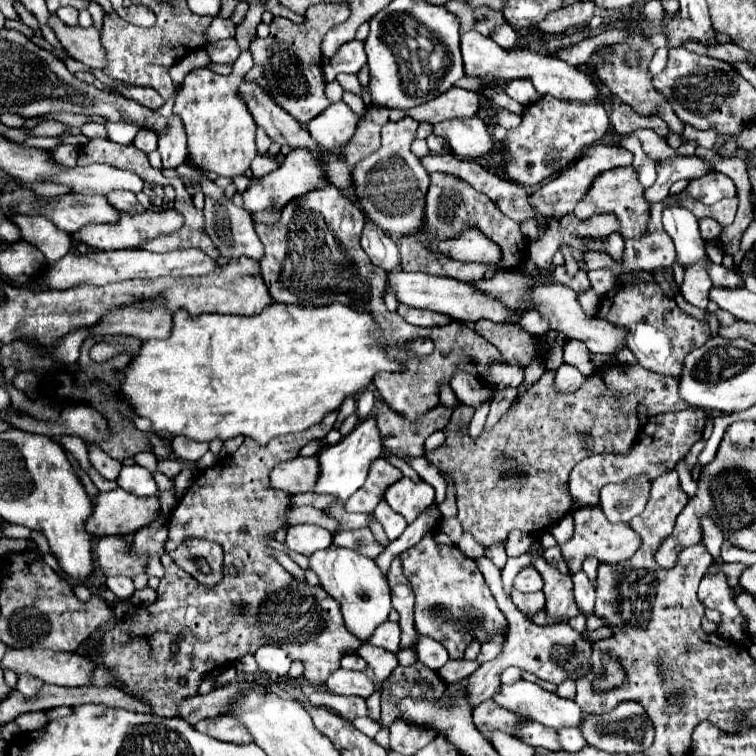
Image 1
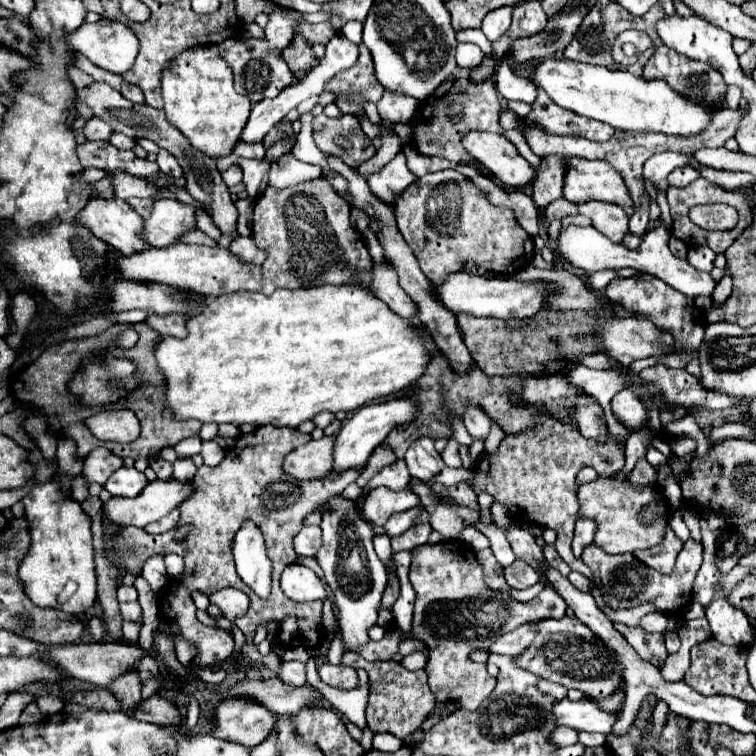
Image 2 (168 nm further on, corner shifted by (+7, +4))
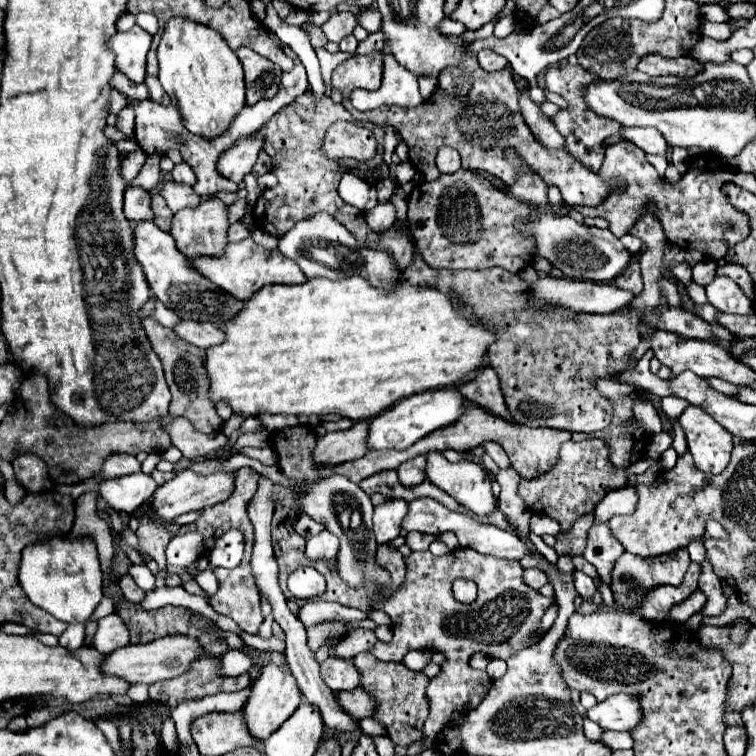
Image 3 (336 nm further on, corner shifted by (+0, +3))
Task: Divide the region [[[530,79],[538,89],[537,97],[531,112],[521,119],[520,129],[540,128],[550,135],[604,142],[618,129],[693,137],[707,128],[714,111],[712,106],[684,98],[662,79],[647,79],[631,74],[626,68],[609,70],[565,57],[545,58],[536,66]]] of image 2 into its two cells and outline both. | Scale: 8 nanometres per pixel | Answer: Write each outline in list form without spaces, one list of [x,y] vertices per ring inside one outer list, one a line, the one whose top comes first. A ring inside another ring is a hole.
[[[565,57],[545,58],[536,66],[530,79],[558,107],[631,133],[693,137],[693,134],[702,133],[707,128],[714,111],[712,106],[684,98],[662,79],[647,79],[631,74],[626,68],[609,70]]]
[[[538,90],[531,112],[520,121],[520,129],[535,127],[550,135],[583,137],[604,142],[614,135],[615,128],[599,120],[579,116],[571,110],[558,107],[544,91]]]

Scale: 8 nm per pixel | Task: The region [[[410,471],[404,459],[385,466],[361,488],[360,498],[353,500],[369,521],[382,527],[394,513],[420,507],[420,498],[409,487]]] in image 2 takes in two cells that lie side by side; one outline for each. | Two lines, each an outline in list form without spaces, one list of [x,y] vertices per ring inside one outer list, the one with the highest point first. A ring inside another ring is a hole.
[[[398,459],[394,464],[385,466],[368,481],[365,487],[361,488],[360,498],[353,500],[357,507],[361,507],[363,502],[365,502],[367,493],[378,488],[378,486],[386,486],[389,490],[400,490],[409,487],[409,482],[411,480],[410,471],[406,465],[404,459]]]
[[[378,486],[367,493],[361,506],[364,515],[378,527],[394,513],[401,513],[414,507],[420,507],[420,498],[410,487],[400,490],[389,490],[386,486]]]

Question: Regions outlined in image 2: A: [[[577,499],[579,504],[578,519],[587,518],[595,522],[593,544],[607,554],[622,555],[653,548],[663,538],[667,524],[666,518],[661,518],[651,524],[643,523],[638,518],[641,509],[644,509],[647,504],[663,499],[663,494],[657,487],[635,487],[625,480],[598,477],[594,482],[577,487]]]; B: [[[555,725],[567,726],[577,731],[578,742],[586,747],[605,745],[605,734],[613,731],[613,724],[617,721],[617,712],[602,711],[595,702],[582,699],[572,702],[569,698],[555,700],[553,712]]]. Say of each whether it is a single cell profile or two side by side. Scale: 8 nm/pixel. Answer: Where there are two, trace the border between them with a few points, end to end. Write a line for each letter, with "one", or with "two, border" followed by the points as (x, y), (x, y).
A: one
B: two, border (577, 731), (582, 730), (604, 734)

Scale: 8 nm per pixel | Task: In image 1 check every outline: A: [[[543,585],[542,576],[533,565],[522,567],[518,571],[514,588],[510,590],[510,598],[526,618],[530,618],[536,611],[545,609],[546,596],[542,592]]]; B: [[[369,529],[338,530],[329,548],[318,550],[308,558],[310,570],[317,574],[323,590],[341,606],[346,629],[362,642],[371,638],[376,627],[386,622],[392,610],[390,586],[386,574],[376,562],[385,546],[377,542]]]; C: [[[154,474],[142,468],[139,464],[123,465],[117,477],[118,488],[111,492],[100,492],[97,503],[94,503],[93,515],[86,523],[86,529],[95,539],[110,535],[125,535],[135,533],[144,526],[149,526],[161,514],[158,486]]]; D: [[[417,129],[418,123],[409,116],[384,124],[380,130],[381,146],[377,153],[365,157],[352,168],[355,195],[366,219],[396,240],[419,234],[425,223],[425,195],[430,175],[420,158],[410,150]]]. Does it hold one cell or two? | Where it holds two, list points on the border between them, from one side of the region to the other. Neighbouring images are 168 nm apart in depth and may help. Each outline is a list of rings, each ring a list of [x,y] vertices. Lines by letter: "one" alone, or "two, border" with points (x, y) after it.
A: two, border (514, 588), (525, 592), (541, 591)
B: two, border (334, 543), (348, 546), (375, 559)
C: two, border (118, 488), (121, 487), (139, 496), (158, 493)
D: one

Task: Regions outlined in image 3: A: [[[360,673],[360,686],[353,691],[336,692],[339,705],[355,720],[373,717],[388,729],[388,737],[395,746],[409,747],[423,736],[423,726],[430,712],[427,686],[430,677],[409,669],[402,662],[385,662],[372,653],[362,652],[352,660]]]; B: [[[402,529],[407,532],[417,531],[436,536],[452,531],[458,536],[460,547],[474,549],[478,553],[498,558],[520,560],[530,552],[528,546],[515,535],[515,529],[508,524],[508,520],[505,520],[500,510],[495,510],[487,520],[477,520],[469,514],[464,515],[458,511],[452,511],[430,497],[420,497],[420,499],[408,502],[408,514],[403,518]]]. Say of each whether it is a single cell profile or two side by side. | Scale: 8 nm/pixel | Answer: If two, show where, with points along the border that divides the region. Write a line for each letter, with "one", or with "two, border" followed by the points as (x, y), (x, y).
A: two, border (359, 686), (377, 702), (374, 717)
B: two, border (486, 521), (502, 529), (514, 531)

